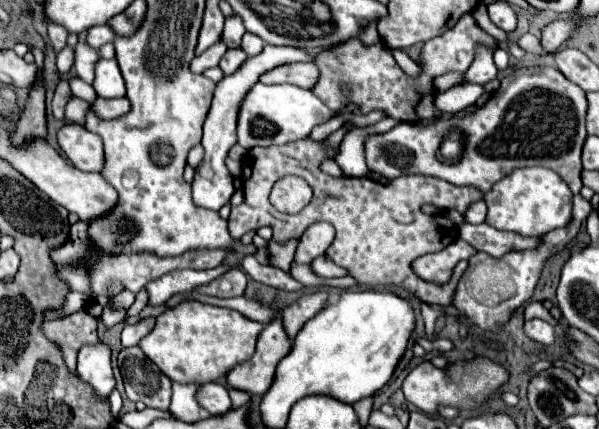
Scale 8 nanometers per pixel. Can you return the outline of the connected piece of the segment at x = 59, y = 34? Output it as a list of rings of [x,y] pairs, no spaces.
[[[56,24],[48,26],[48,38],[56,52],[60,52],[66,46],[66,36],[68,36],[68,32],[62,26],[56,26]]]

